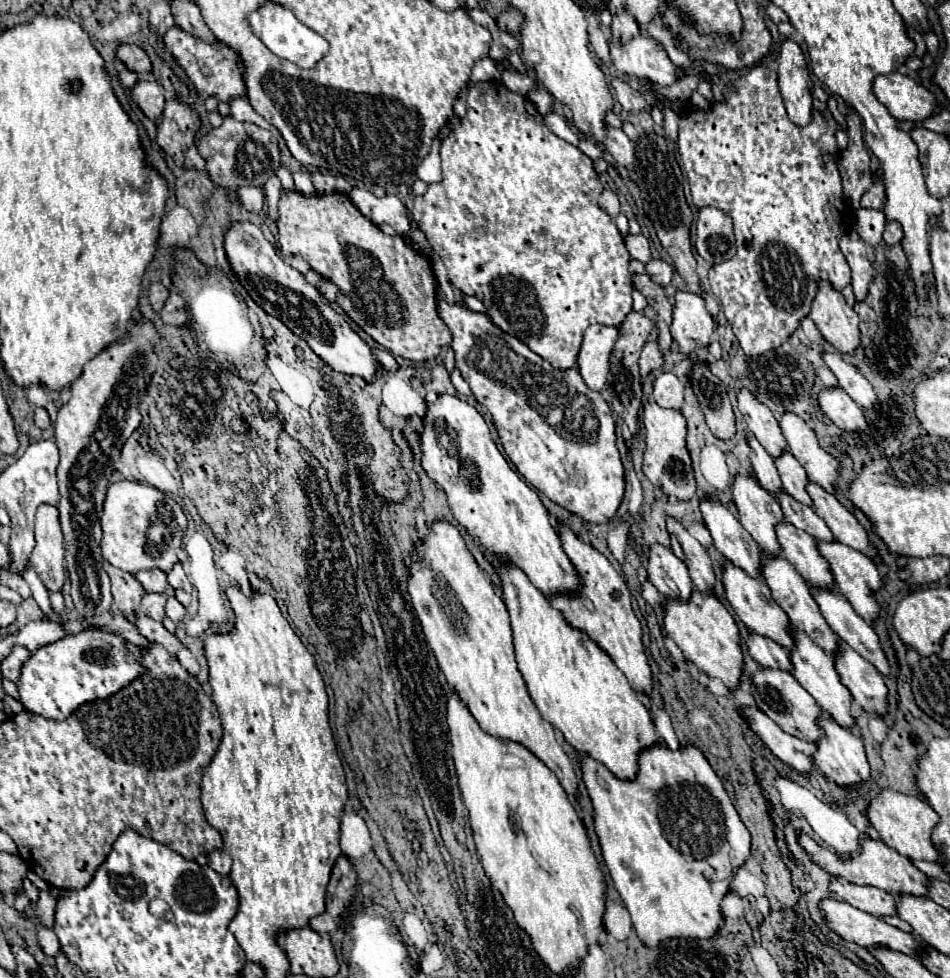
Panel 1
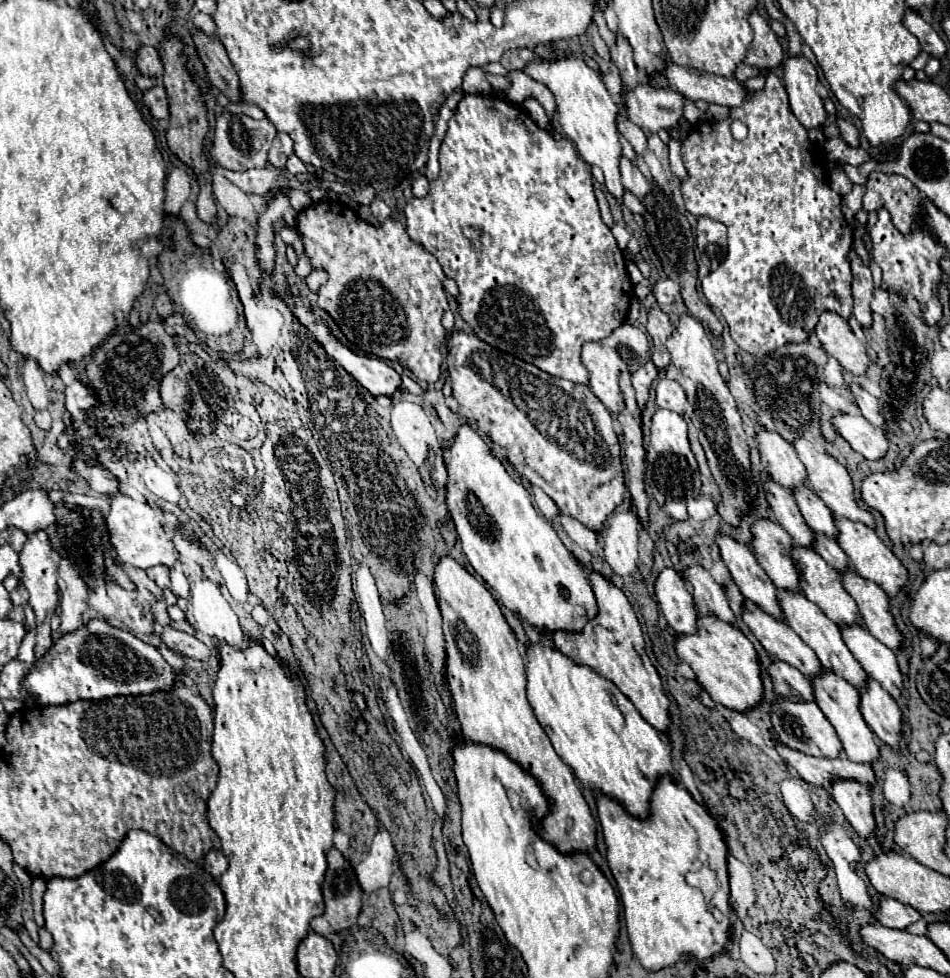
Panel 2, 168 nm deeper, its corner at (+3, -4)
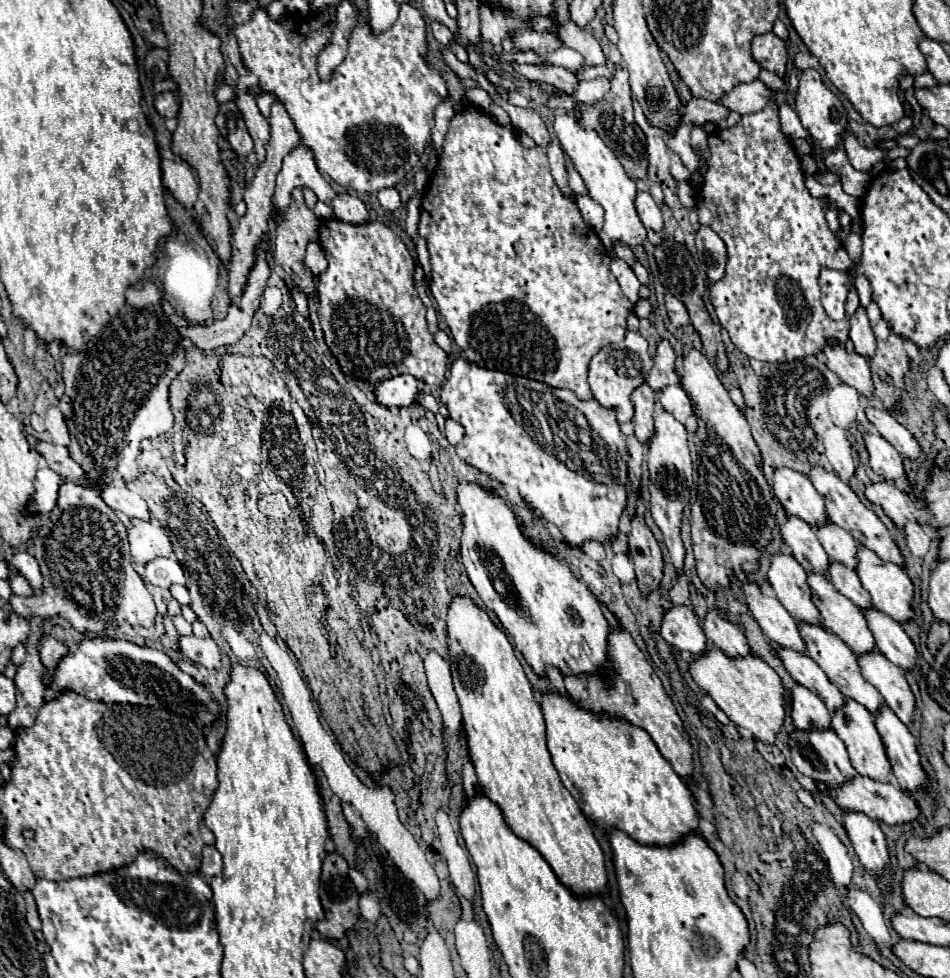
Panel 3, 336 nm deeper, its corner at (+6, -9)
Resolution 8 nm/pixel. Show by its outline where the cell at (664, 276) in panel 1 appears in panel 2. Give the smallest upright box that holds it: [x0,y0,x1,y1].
[653,279,679,305]

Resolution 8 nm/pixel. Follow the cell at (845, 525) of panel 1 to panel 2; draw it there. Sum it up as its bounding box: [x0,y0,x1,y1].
[835,517,907,597]

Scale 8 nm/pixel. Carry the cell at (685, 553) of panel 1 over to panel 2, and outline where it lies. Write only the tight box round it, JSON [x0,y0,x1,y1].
[685,567,735,623]

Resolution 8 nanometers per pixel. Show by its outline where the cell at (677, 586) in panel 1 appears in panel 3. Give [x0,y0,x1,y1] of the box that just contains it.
[660,604,706,656]

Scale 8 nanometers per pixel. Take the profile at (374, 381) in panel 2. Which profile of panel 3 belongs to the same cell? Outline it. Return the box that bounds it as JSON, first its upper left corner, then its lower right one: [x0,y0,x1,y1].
[374,374,418,408]

